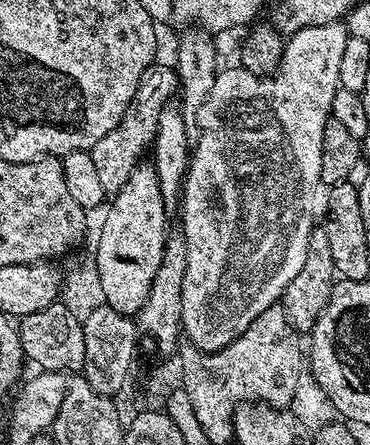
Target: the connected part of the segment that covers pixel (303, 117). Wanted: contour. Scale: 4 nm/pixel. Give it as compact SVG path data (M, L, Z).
M344 23L300 29L285 40L280 65L271 77L255 77L250 70L239 67L221 68L214 79L214 88L210 90L210 95L206 95L202 107L196 112L194 125L200 128L200 134L197 137L195 134L194 137L194 148L190 153L178 214L180 213L180 219L184 223L182 236L186 243L186 275L182 275L182 333L191 344L197 345L204 353L218 351L238 339L238 335L242 335L242 331L246 331L246 327L250 327L250 323L254 323L254 319L258 319L262 311L281 300L284 289L298 271L302 270L314 228L312 216L316 213L316 189L321 188L322 131L332 116L334 95L340 88L338 67L342 65L342 51L346 51L349 36L348 26Z

